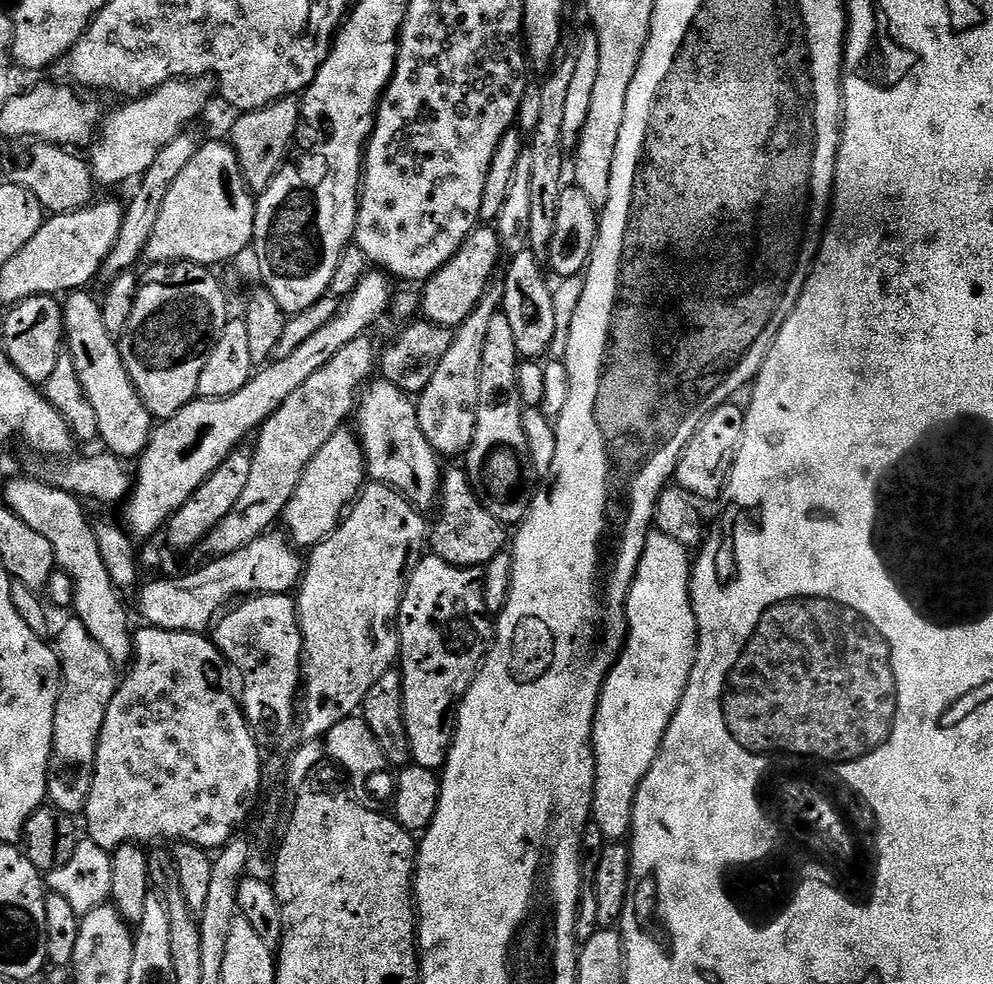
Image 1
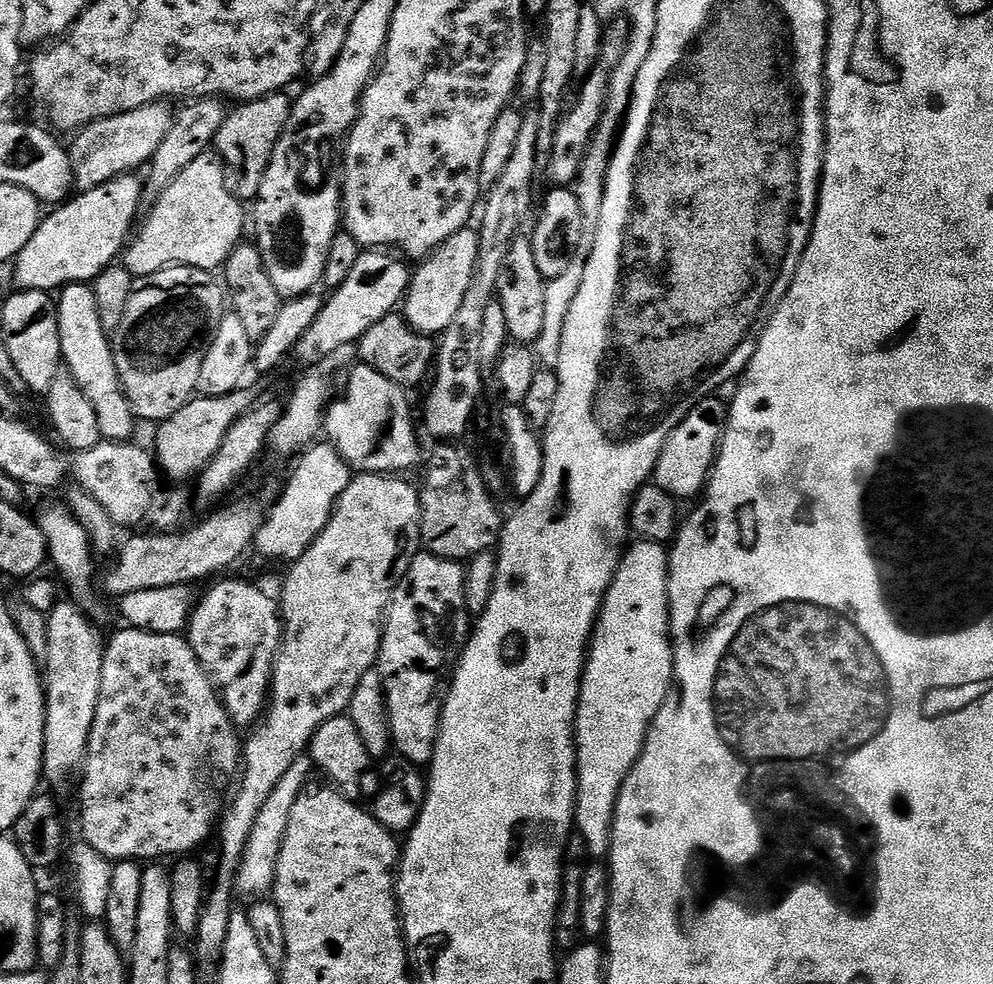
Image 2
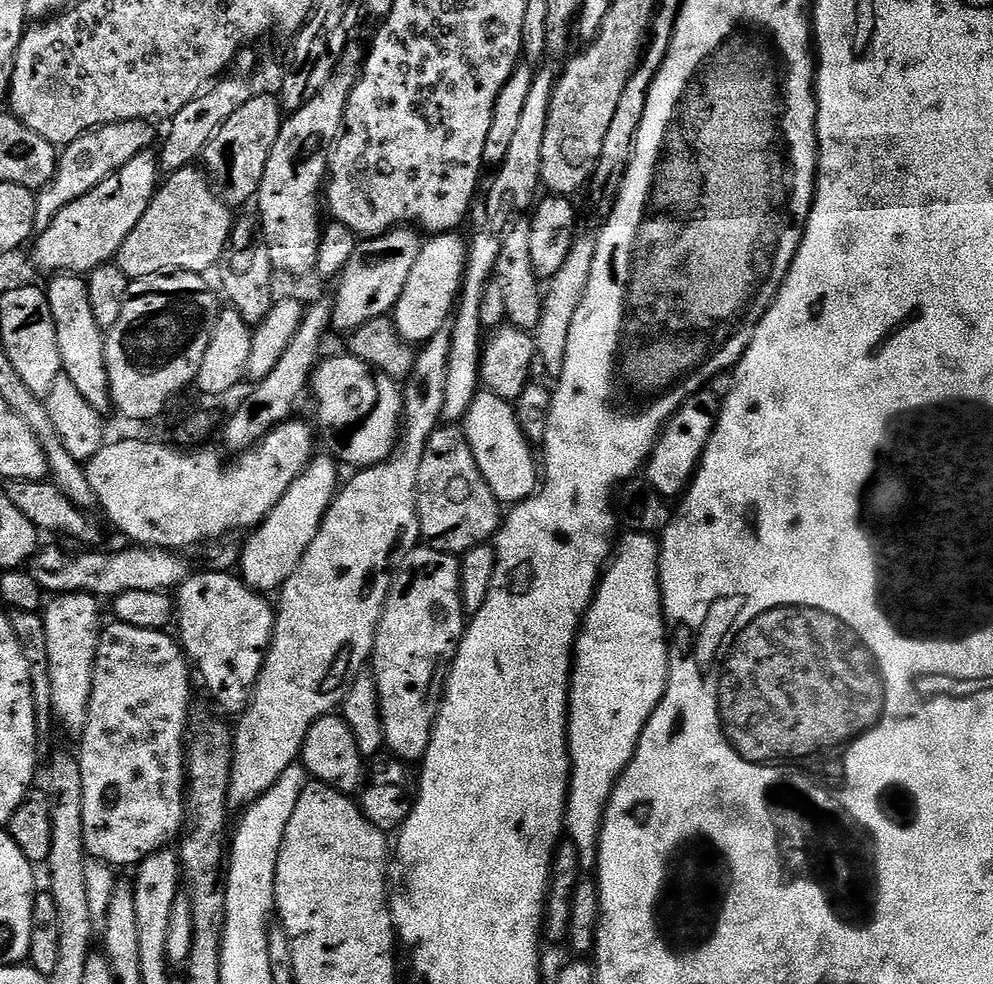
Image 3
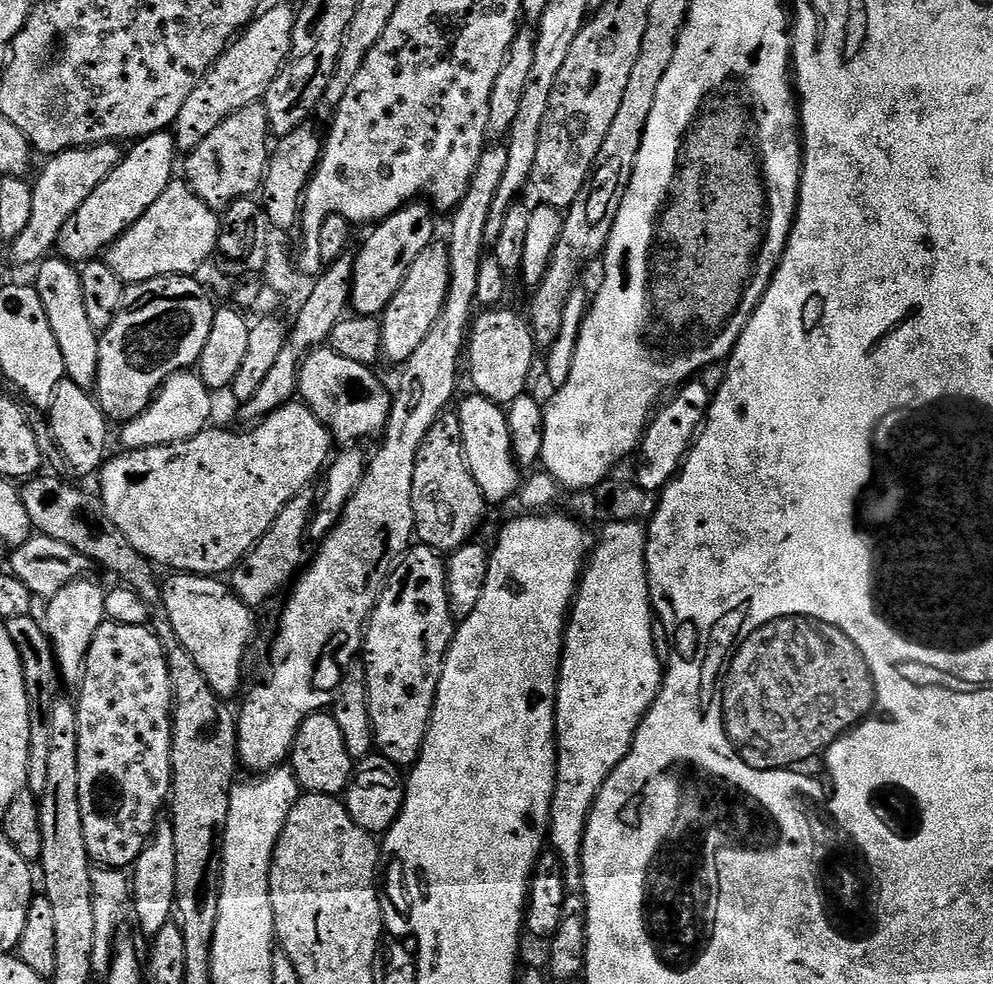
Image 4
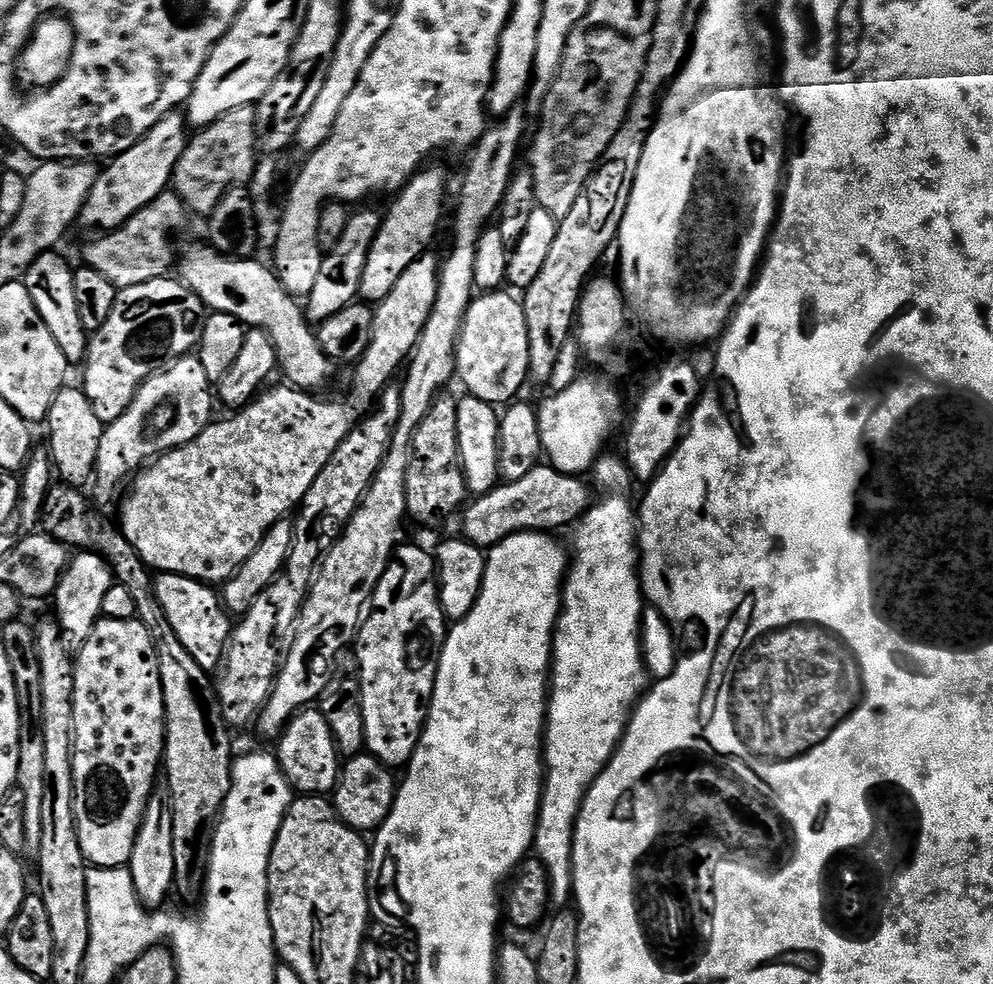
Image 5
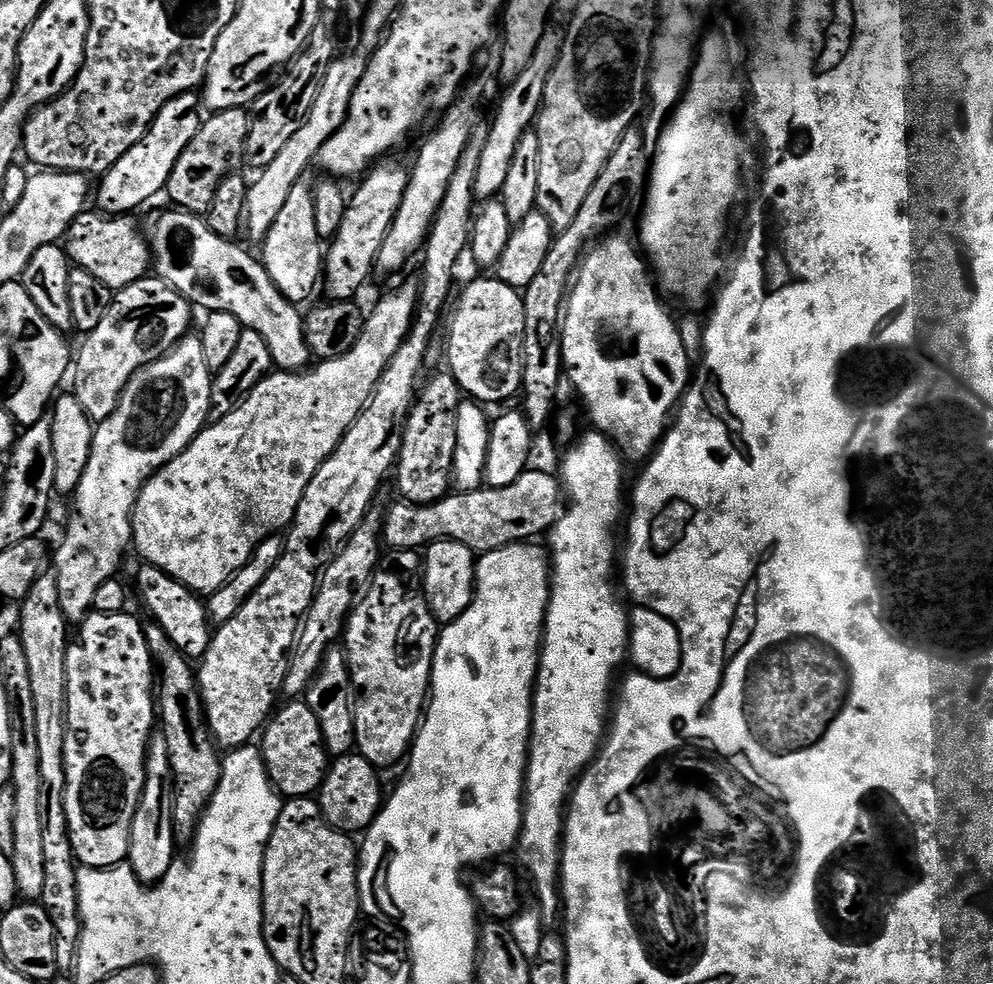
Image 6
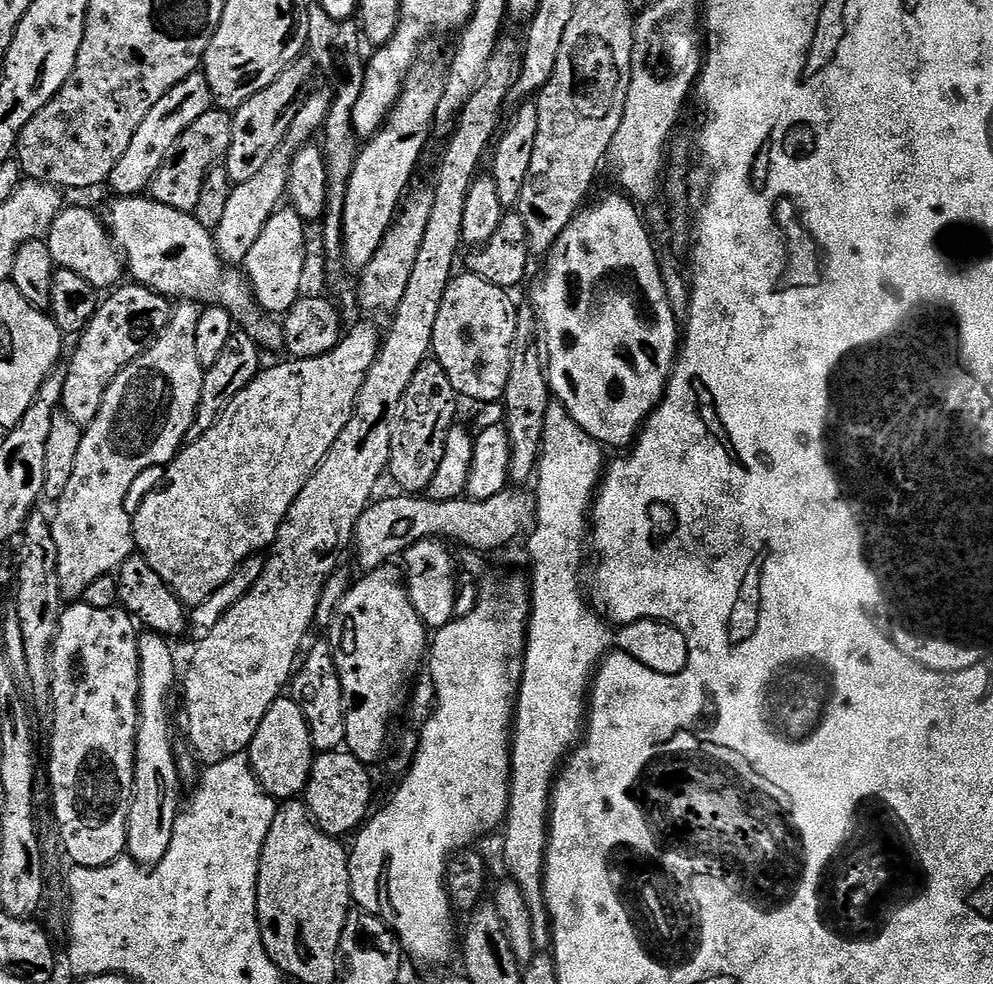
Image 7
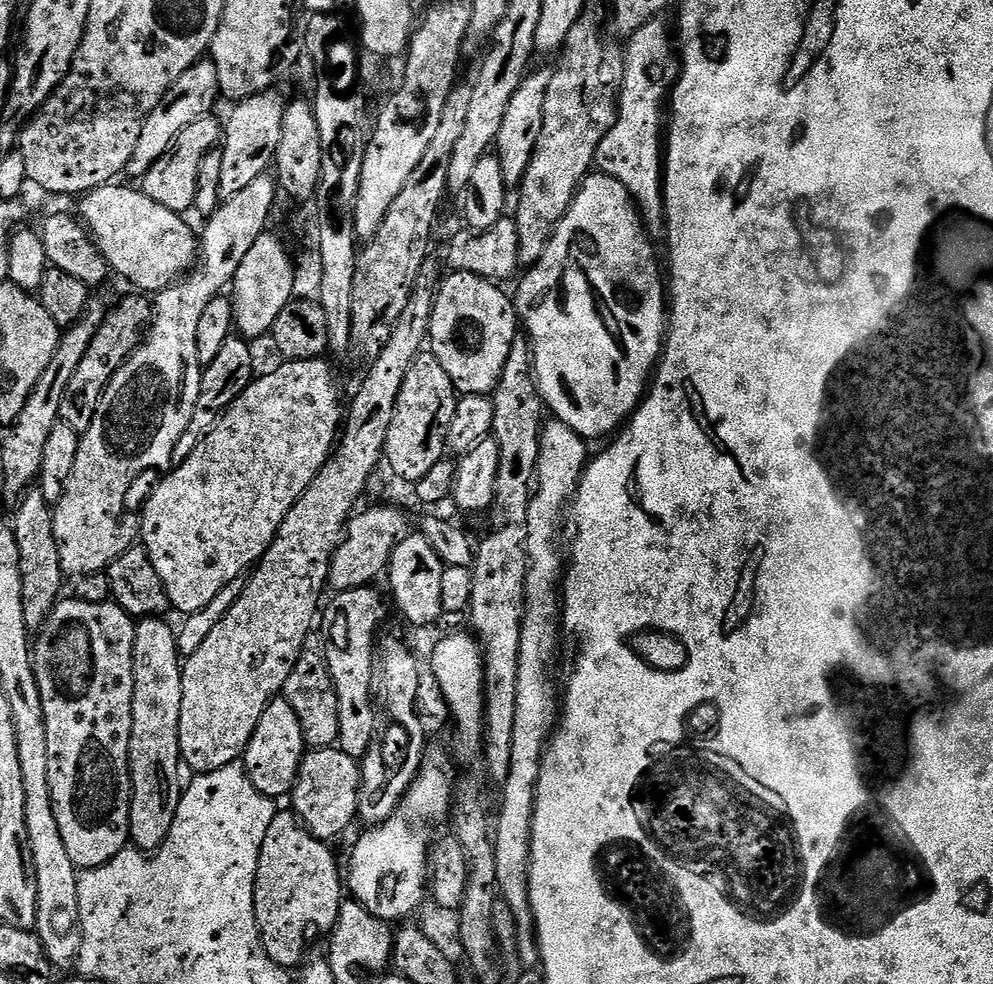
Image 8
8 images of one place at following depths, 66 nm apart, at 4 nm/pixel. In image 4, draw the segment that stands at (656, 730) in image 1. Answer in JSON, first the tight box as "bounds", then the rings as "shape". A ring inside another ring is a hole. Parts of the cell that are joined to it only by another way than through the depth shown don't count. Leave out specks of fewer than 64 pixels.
{"bounds":[548,520,665,870],"shape":[[[615,520],[605,523],[603,525],[604,533],[600,536],[600,541],[595,541],[594,547],[590,552],[590,559],[587,561],[586,567],[581,575],[579,585],[576,590],[576,598],[572,601],[572,607],[570,609],[570,619],[567,621],[564,629],[564,655],[560,658],[560,678],[556,682],[556,789],[552,795],[552,813],[548,818],[548,830],[550,833],[550,844],[555,849],[557,855],[560,857],[561,865],[565,869],[573,868],[573,870],[579,869],[580,866],[580,851],[584,845],[584,827],[588,825],[588,816],[592,812],[592,806],[596,802],[596,794],[599,792],[601,786],[606,782],[606,778],[610,778],[612,771],[616,769],[622,762],[622,758],[626,758],[626,754],[632,748],[632,739],[636,737],[636,732],[640,728],[640,724],[644,721],[644,715],[652,709],[652,704],[656,700],[657,694],[660,692],[660,686],[664,683],[665,669],[662,667],[662,660],[660,664],[660,656],[656,653],[656,644],[652,641],[652,620],[654,624],[654,609],[652,606],[652,595],[648,589],[648,563],[646,562],[646,550],[648,549],[648,533],[645,525],[640,522],[633,522],[631,520]]]}

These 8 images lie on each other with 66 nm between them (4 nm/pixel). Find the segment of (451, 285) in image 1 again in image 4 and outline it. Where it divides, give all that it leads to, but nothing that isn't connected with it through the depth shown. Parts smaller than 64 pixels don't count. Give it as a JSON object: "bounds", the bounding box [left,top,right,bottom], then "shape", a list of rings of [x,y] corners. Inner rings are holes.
{"bounds":[382,243,450,366],"shape":[[[430,243],[426,246],[426,250],[422,250],[422,254],[418,254],[418,258],[414,258],[402,286],[398,286],[398,294],[394,294],[394,298],[388,303],[387,310],[382,314],[382,356],[385,361],[388,359],[390,363],[396,364],[395,366],[400,366],[410,358],[410,354],[414,354],[414,350],[418,350],[422,338],[430,334],[430,326],[438,322],[438,314],[446,302],[449,286],[450,258],[447,243]]]}

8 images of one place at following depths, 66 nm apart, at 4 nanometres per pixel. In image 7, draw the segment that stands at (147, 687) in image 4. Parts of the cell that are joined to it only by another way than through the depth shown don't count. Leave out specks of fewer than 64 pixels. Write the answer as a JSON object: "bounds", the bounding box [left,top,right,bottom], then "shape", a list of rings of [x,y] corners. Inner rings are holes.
{"bounds":[48,602,140,868],"shape":[[[72,602],[61,611],[60,629],[52,644],[52,762],[48,770],[52,774],[52,798],[56,806],[56,822],[60,826],[60,840],[77,868],[105,868],[121,859],[128,847],[128,819],[132,793],[136,790],[136,731],[140,726],[140,636],[136,628],[137,621],[119,607],[98,610],[83,602]]]}

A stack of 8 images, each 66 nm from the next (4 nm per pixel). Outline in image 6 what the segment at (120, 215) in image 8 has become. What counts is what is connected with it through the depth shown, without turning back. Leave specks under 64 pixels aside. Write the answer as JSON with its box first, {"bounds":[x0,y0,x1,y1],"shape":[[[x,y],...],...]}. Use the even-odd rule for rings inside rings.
{"bounds":[150,211,310,371],"shape":[[[171,211],[162,213],[152,224],[150,251],[155,275],[186,297],[189,304],[201,304],[208,312],[234,314],[245,328],[262,334],[262,342],[270,346],[273,365],[279,371],[307,369],[310,353],[304,337],[304,316],[293,301],[280,295],[263,263],[229,237],[210,231],[207,219],[197,213]]]}

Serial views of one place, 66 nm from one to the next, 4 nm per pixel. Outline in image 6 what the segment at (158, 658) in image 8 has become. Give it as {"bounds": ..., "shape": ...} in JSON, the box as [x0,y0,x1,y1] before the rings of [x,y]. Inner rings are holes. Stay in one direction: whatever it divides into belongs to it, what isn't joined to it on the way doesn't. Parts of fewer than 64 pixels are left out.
{"bounds":[127,734,178,886],"shape":[[[162,734],[153,735],[148,745],[148,761],[144,764],[146,782],[134,822],[130,830],[130,846],[127,863],[134,874],[149,886],[160,883],[166,870],[170,870],[172,861],[177,859],[178,841],[174,826],[174,806],[176,805],[176,783],[174,770],[170,766],[166,738]]]}

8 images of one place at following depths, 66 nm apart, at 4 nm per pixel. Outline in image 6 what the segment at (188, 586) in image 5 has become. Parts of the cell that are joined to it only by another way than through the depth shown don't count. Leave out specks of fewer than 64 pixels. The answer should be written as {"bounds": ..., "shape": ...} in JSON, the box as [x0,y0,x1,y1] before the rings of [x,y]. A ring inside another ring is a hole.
{"bounds":[136,563,214,658],"shape":[[[145,563],[143,567],[144,569],[136,576],[136,584],[140,587],[140,596],[144,599],[149,614],[152,615],[151,619],[158,626],[162,626],[162,630],[166,630],[170,642],[174,642],[176,649],[185,656],[203,658],[214,635],[205,601],[197,593],[182,586],[182,582],[170,578],[154,565]]]}

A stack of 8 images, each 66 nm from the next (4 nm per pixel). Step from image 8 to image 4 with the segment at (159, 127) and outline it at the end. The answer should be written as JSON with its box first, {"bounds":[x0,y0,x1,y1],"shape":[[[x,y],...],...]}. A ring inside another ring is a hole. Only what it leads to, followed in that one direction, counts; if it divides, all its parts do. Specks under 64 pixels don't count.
{"bounds":[58,131,178,266],"shape":[[[171,131],[145,136],[129,148],[132,149],[123,153],[120,165],[89,194],[86,202],[82,202],[74,214],[70,214],[66,226],[62,226],[58,252],[63,259],[79,266],[85,260],[94,260],[107,253],[108,247],[122,233],[130,230],[130,226],[134,226],[134,222],[138,222],[138,218],[142,218],[142,214],[146,214],[146,210],[150,210],[150,206],[162,198],[162,190],[172,183],[172,167],[175,164],[177,167],[178,149],[176,137]]]}

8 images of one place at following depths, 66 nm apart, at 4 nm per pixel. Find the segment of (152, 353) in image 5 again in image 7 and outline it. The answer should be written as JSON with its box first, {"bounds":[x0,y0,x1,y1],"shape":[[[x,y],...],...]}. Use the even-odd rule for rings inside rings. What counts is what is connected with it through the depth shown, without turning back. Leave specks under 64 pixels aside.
{"bounds":[60,282,174,426],"shape":[[[135,282],[129,285],[129,288],[117,287],[109,295],[113,296],[101,303],[90,326],[80,333],[80,345],[73,350],[72,361],[64,372],[64,389],[60,399],[62,410],[81,426],[90,425],[94,418],[98,418],[104,395],[116,376],[127,364],[148,351],[172,321],[174,304],[169,297]]]}

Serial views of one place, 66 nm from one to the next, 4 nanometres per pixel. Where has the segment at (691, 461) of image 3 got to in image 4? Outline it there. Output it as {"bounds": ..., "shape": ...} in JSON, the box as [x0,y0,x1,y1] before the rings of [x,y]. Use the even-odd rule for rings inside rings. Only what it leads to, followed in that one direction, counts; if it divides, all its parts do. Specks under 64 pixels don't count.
{"bounds":[634,382,713,493],"shape":[[[689,382],[683,385],[671,397],[673,400],[669,399],[653,415],[647,428],[644,429],[644,438],[640,441],[638,449],[638,457],[640,456],[644,465],[635,470],[634,476],[645,493],[659,493],[664,485],[669,484],[673,476],[679,473],[684,457],[688,455],[688,450],[692,447],[707,417],[708,408],[712,405],[713,393],[707,392],[702,385],[696,383]]]}

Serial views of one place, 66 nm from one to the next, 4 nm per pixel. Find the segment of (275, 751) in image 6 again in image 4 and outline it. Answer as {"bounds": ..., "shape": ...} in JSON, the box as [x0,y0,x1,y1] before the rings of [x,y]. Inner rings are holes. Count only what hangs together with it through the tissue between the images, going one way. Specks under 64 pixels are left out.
{"bounds":[290,711,354,797],"shape":[[[331,711],[315,712],[302,722],[292,747],[290,767],[304,792],[317,792],[334,797],[347,793],[354,771],[354,761],[350,750],[346,750],[342,730],[338,730],[338,722],[334,722]]]}

